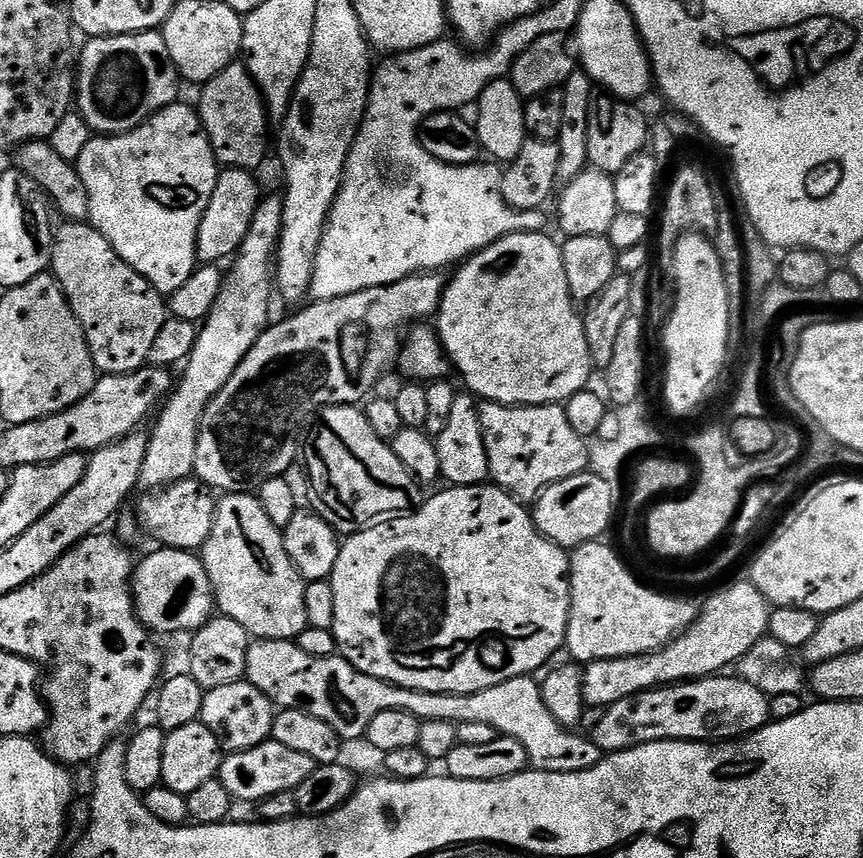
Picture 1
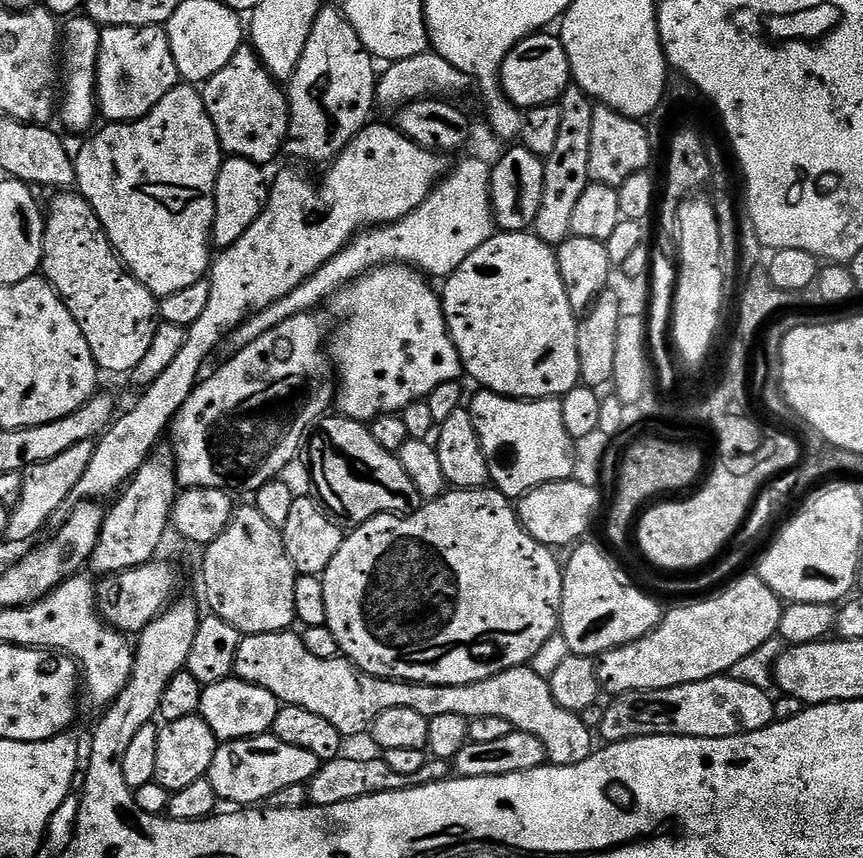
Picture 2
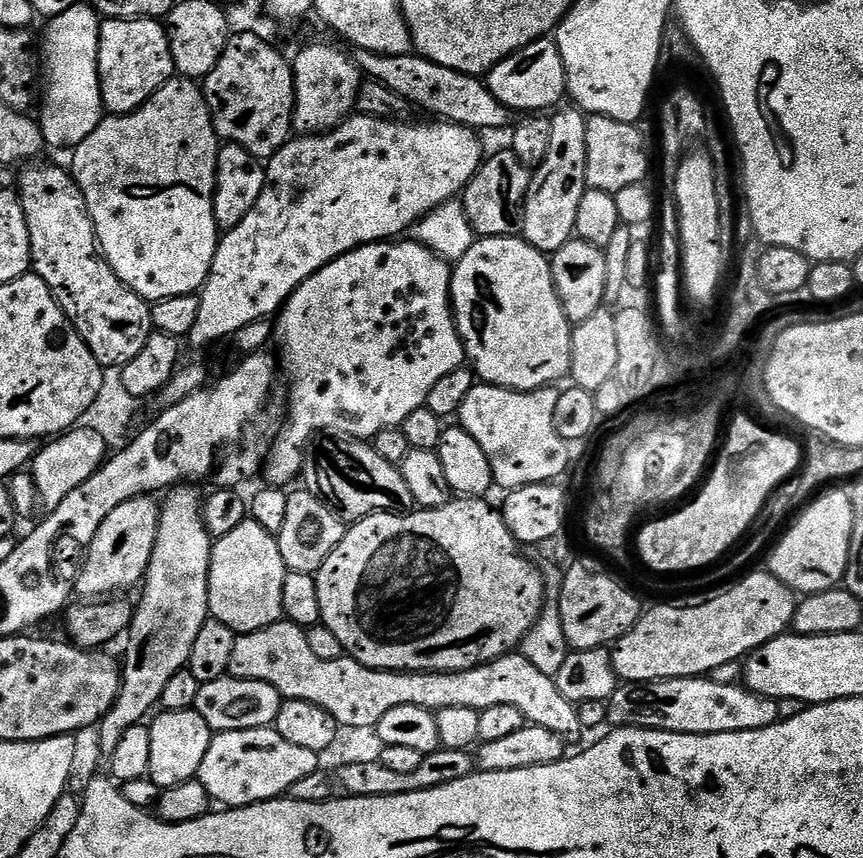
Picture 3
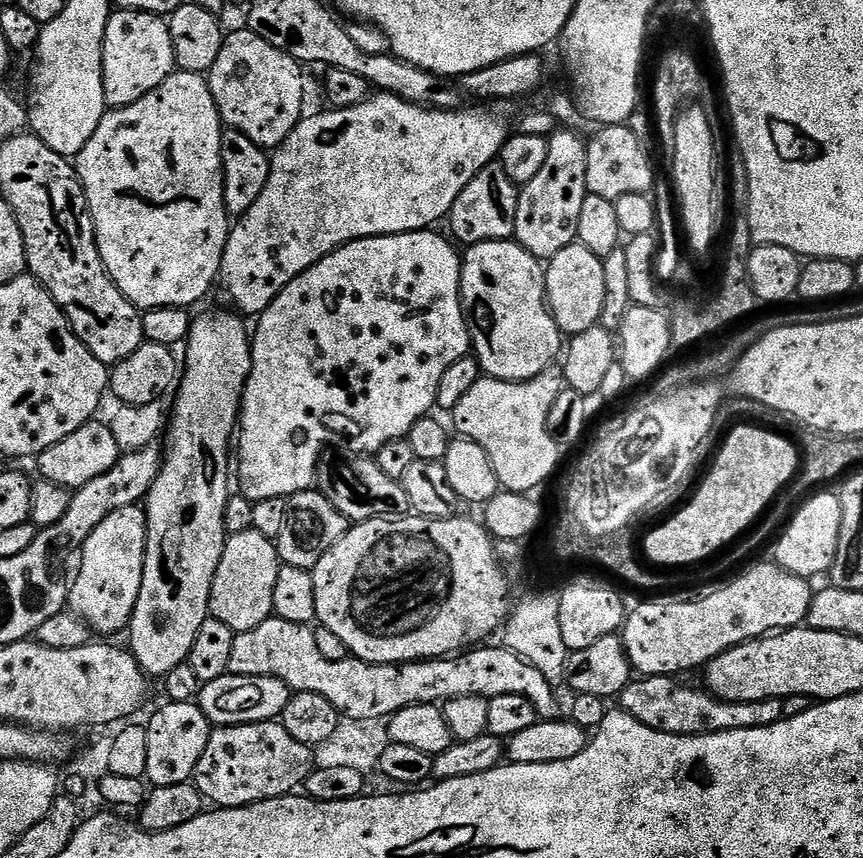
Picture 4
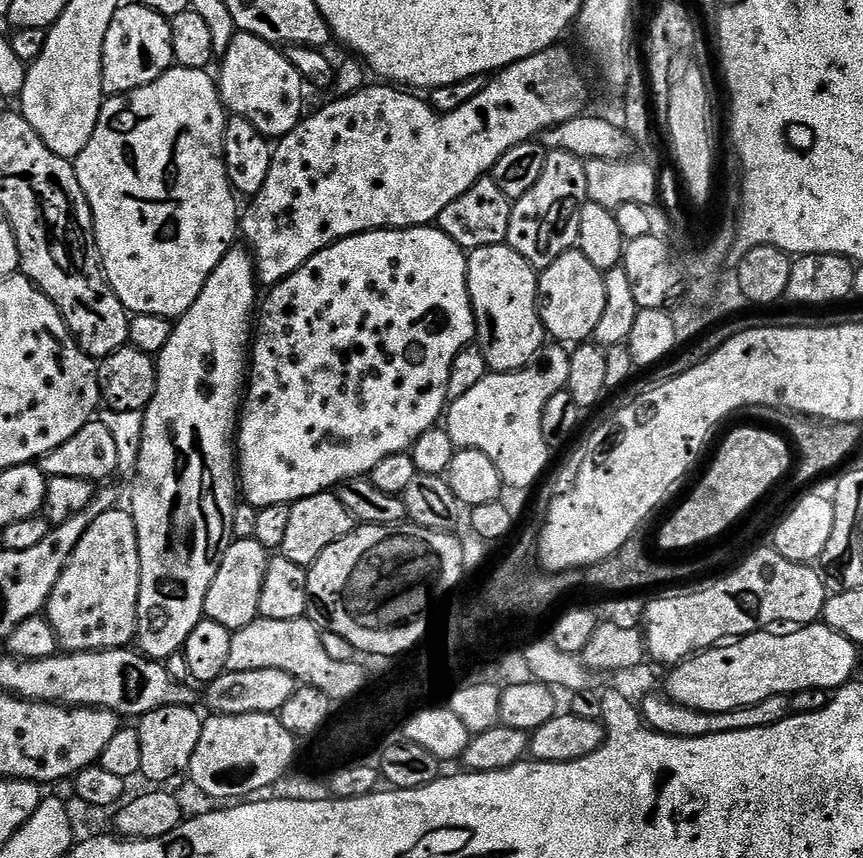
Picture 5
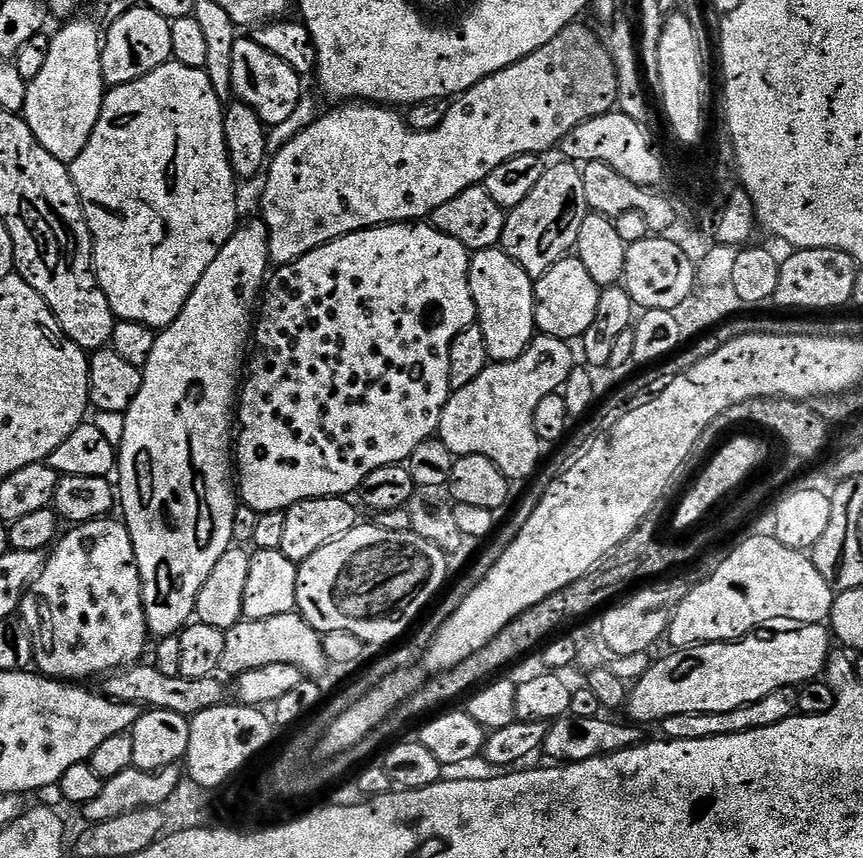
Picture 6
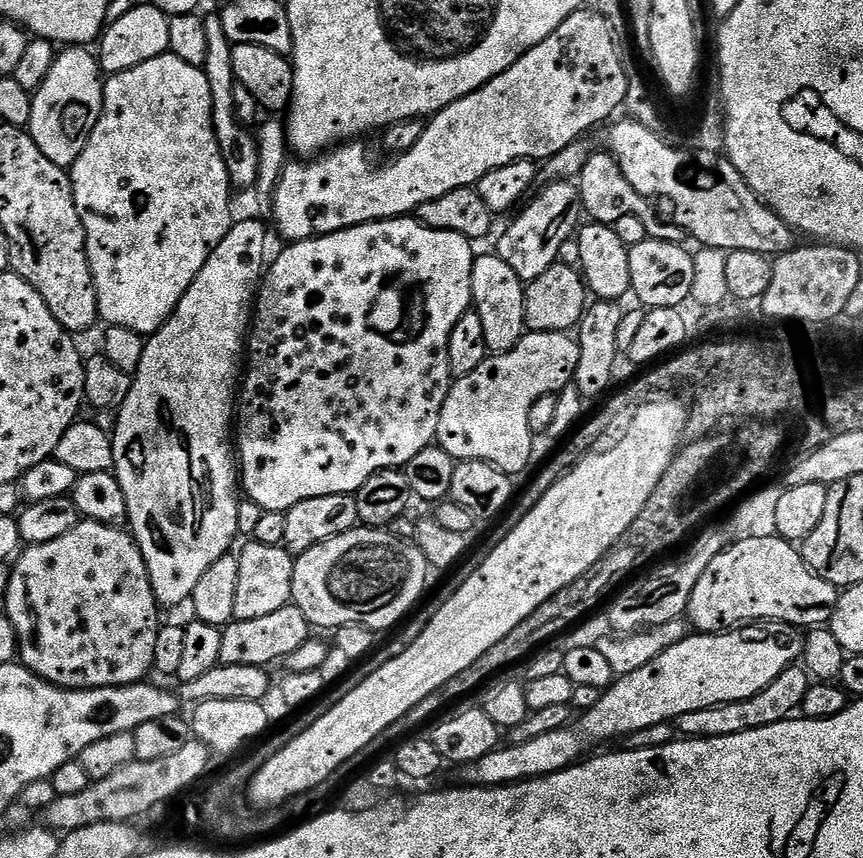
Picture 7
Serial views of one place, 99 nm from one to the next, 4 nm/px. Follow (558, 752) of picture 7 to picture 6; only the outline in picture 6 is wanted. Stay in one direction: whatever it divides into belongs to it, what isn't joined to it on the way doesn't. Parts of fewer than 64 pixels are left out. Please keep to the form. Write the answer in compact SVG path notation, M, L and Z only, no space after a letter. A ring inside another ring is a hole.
M802 624L789 627L789 632L776 632L773 636L756 636L760 634L749 634L743 636L741 640L730 640L723 644L696 644L692 648L682 648L669 651L669 656L664 656L661 660L653 659L649 663L646 674L642 674L640 679L631 685L627 693L626 711L632 716L631 719L637 725L649 726L655 722L663 722L666 718L674 718L674 714L698 714L699 712L725 712L726 710L738 710L738 706L746 706L750 702L758 702L758 698L766 698L766 694L774 694L774 690L779 688L796 688L799 685L808 683L809 680L817 679L821 675L820 671L828 668L828 658L834 648L834 640L829 629L824 624Z

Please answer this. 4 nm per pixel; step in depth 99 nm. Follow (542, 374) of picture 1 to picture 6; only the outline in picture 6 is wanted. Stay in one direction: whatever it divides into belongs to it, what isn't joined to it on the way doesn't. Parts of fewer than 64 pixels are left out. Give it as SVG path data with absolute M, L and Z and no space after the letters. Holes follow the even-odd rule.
M497 246L495 248L487 248L481 252L475 253L468 261L468 281L470 282L470 294L474 298L474 306L476 307L476 318L479 323L482 334L486 334L486 350L488 351L489 361L499 362L501 360L513 360L518 358L532 343L537 335L536 331L536 290L534 287L533 277L526 274L526 270L522 270L522 266L518 266L518 262L514 262L514 258L510 258L505 254L503 248Z

